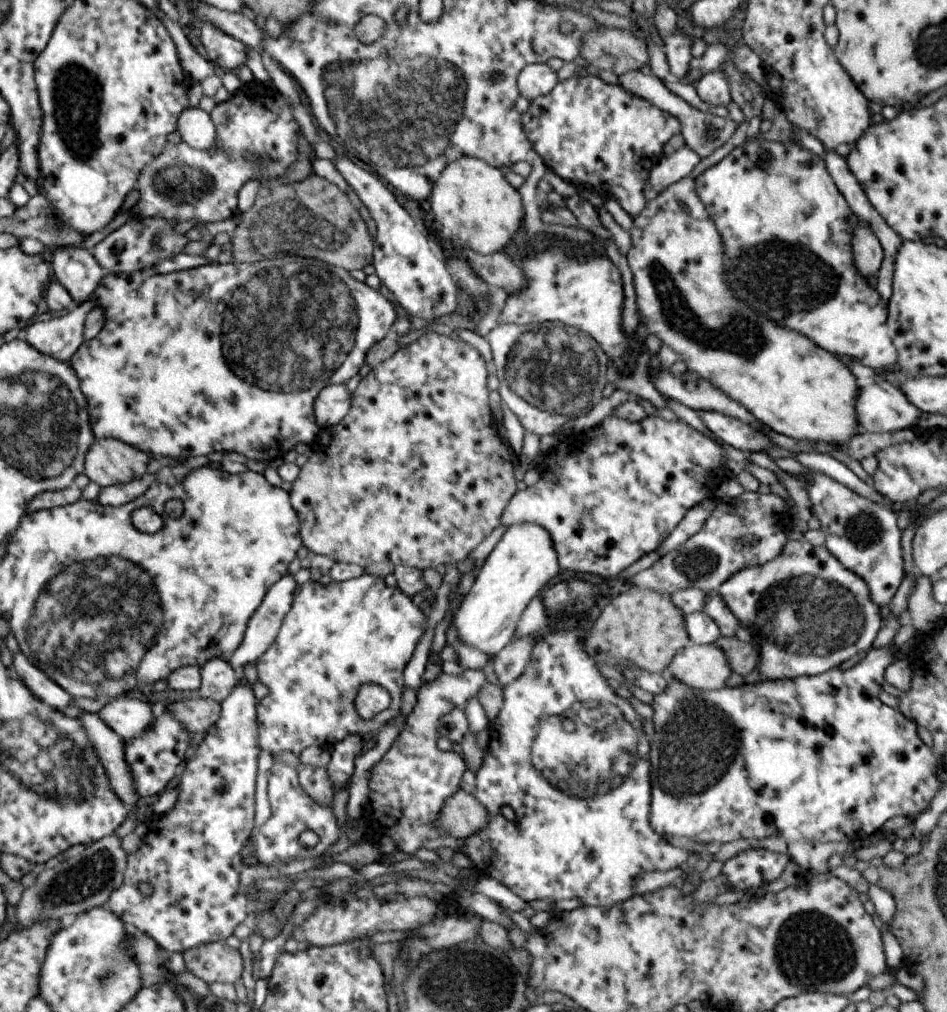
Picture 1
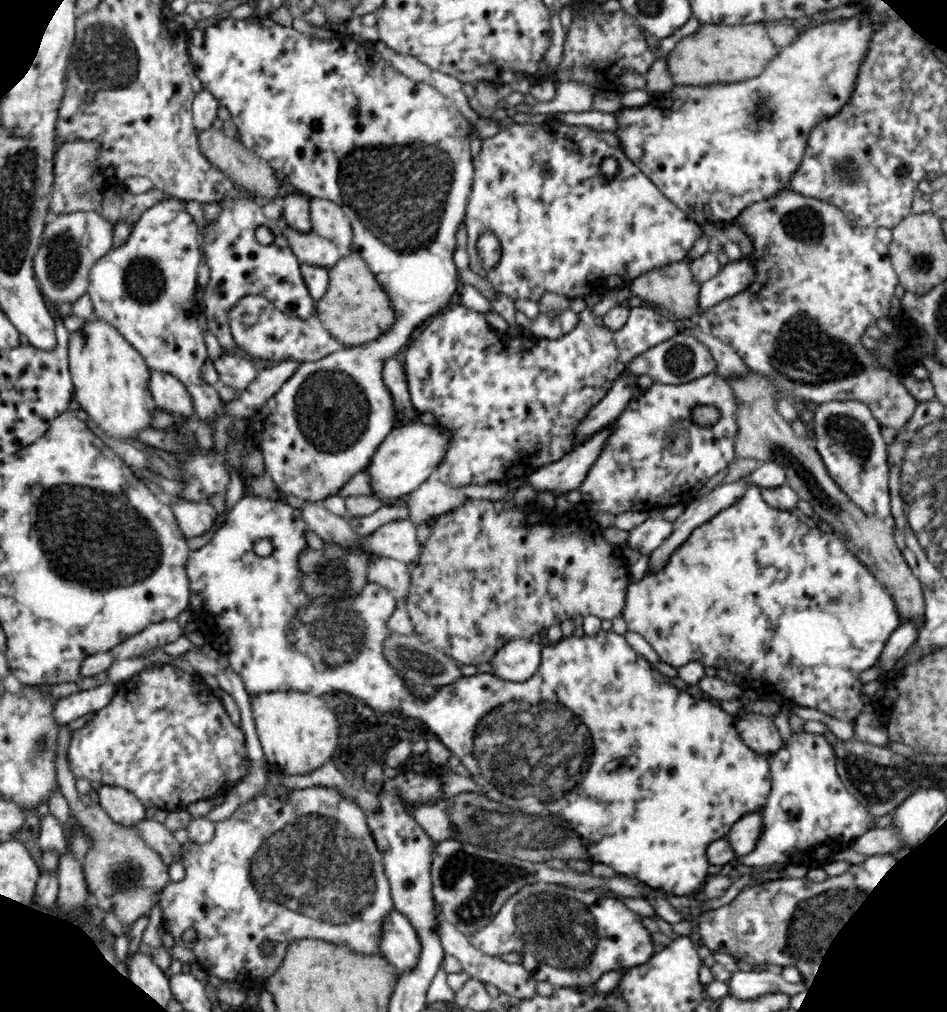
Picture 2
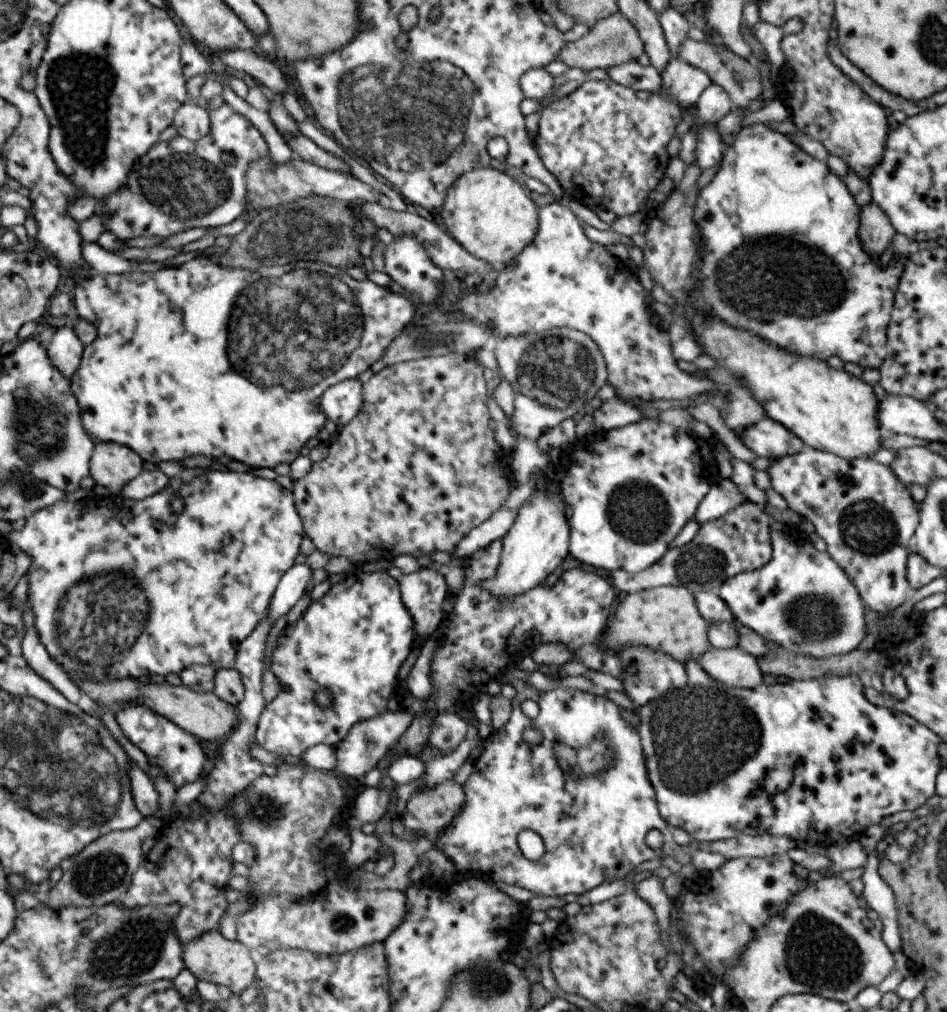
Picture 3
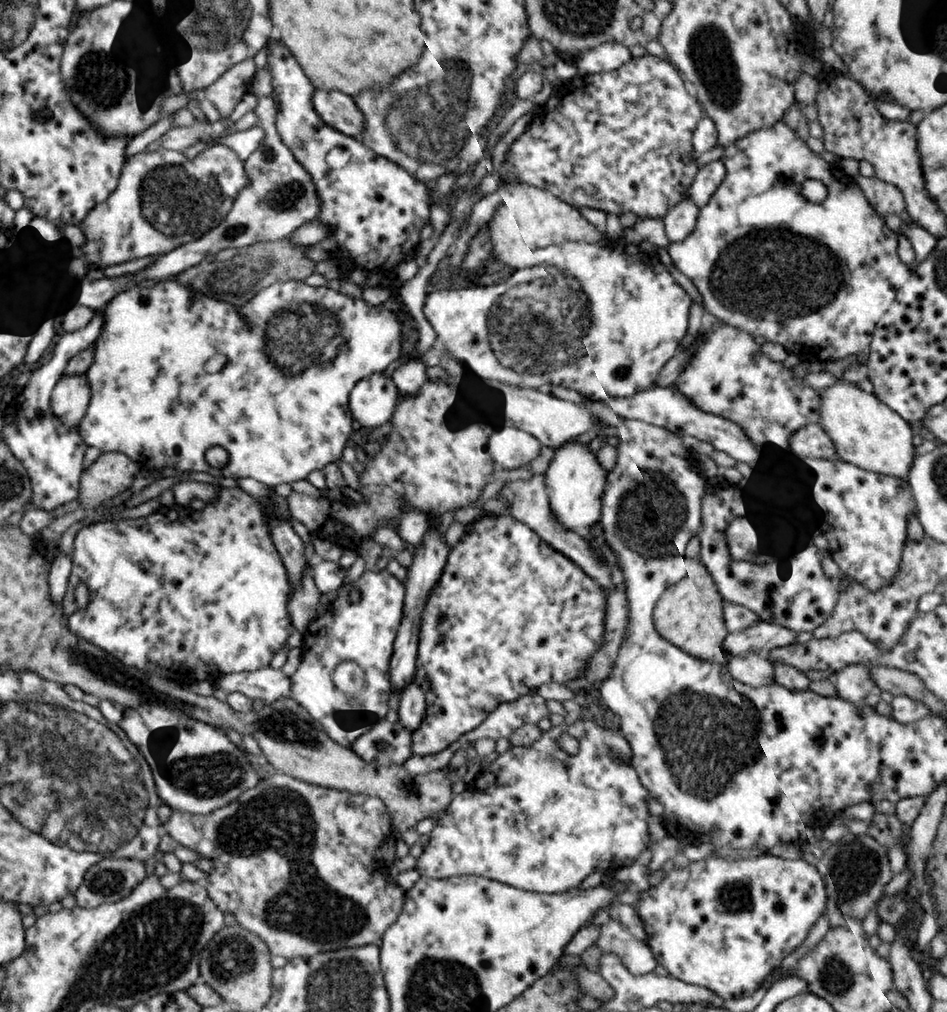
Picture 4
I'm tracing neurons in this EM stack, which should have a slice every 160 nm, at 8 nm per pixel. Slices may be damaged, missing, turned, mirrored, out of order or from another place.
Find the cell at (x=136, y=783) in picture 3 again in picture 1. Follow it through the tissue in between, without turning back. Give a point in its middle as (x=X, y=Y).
(x=103, y=741)

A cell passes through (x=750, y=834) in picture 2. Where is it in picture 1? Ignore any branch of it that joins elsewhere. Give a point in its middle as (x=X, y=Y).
(x=62, y=338)

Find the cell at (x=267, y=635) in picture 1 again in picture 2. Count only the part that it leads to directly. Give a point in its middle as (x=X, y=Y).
(x=644, y=539)

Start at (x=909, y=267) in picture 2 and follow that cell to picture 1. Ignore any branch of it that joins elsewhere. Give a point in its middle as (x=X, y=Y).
(x=214, y=963)

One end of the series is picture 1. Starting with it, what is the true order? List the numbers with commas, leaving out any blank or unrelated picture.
1, 3, 2, 4

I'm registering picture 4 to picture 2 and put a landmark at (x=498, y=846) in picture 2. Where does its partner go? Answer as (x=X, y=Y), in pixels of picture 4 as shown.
(x=278, y=236)

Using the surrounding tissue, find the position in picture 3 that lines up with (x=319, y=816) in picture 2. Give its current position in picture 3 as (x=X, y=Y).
(x=442, y=161)

